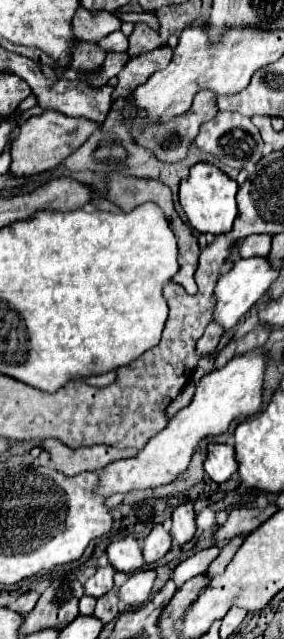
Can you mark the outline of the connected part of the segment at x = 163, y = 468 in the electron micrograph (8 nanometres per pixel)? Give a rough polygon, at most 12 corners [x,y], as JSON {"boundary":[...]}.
{"boundary":[[260,350],[206,374],[190,406],[132,458],[98,474],[98,496],[158,488],[206,436],[262,406]]}

